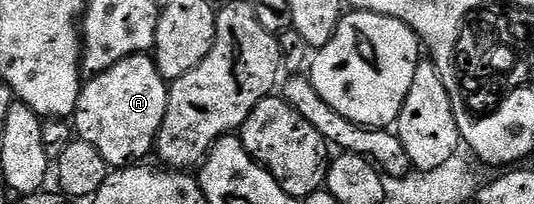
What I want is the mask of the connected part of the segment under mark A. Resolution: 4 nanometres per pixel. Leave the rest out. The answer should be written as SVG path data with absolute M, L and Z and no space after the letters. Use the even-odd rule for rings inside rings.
M148 54L132 55L119 65L111 65L103 73L86 78L84 80L77 107L71 116L72 126L75 128L75 135L80 142L93 146L103 157L103 161L109 163L110 168L120 169L130 165L137 165L142 162L145 154L154 150L157 134L163 125L163 117L167 113L167 101L169 100L169 83L162 77Z

